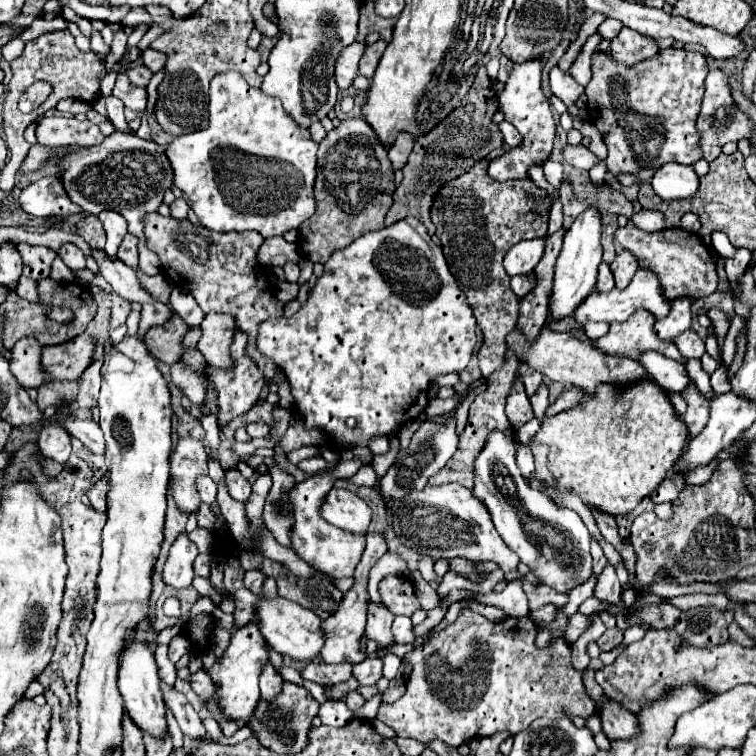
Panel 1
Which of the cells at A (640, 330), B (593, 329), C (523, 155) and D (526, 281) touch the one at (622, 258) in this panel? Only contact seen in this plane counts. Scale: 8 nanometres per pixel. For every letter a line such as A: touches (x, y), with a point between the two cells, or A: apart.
A: apart
B: apart
C: apart
D: apart

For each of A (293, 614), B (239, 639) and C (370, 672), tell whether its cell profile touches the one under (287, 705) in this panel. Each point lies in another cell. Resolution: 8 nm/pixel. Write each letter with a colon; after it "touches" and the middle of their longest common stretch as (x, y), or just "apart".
A: apart
B: touches (254, 710)
C: apart

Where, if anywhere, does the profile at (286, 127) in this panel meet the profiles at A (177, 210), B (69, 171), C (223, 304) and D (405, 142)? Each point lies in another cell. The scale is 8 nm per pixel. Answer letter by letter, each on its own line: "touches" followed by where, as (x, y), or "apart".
A: touches (188, 201)
B: touches (171, 166)
C: touches (232, 230)
D: apart

